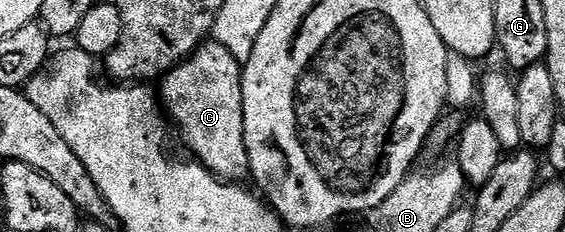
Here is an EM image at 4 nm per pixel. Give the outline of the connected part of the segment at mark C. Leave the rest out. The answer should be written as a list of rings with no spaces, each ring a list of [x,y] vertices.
[[[204,42],[190,58],[162,77],[160,84],[157,96],[162,111],[174,127],[179,127],[179,136],[187,143],[190,155],[225,182],[246,181],[251,167],[245,150],[241,61],[225,46]]]

